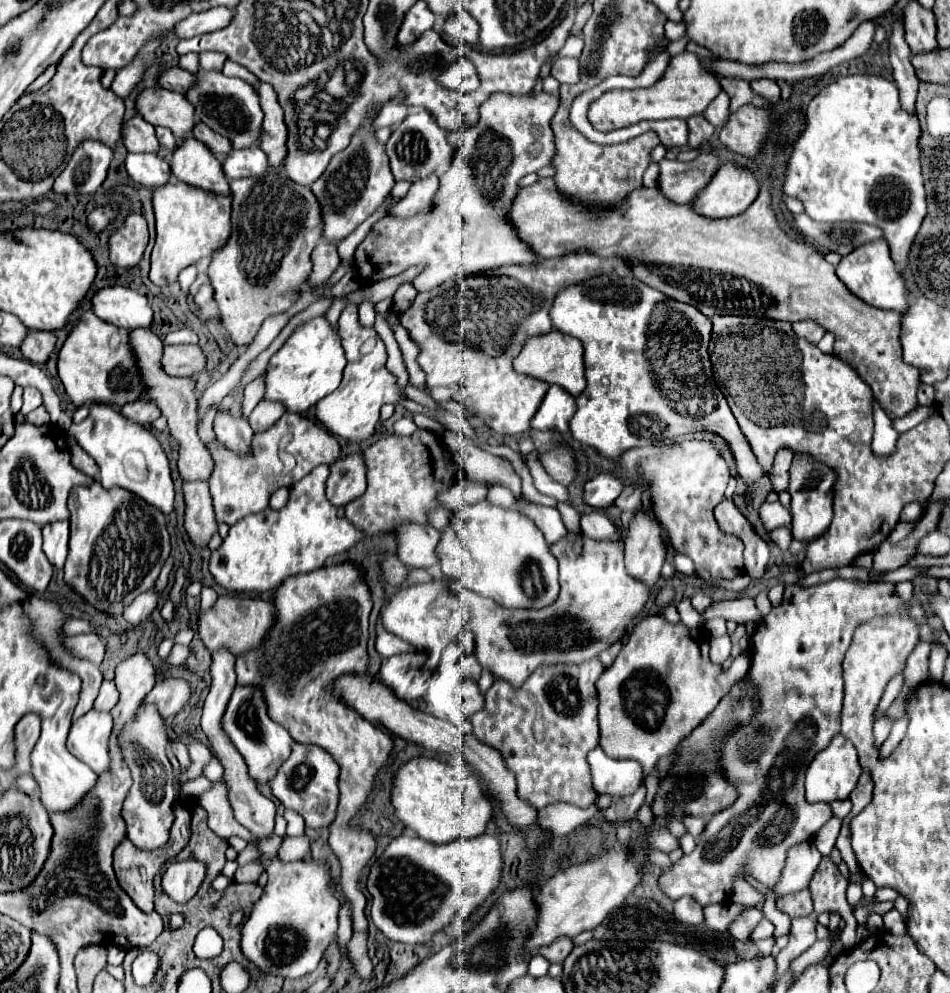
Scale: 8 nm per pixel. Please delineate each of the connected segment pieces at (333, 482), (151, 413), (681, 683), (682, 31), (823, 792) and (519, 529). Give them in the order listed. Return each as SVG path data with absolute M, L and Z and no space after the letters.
M348 454L330 464L326 498L334 506L346 506L366 490L366 466L362 454Z
M138 400L138 402L130 402L130 404L122 406L120 414L138 424L152 424L160 416L160 408L154 402Z
M662 616L642 618L630 632L628 642L620 650L618 658L606 672L600 676L598 700L600 700L600 746L612 758L632 758L644 766L644 776L650 774L658 758L668 756L708 714L718 706L720 698L748 672L750 658L742 652L732 668L724 670L722 666L710 662L708 642L704 642L696 630L684 626L682 622L672 624Z
M666 22L666 38L668 40L680 40L680 38L684 38L686 34L686 24L685 22L678 22L678 24L674 24L674 22Z
M836 734L822 752L814 756L806 770L806 800L808 802L834 802L834 800L846 800L850 792L854 790L858 778L862 774L860 762L858 762L858 752L854 744L848 742L842 734Z
M488 500L478 502L476 506L462 506L454 512L448 526L440 532L440 542L436 546L436 556L440 560L440 570L444 578L456 578L464 588L492 598L500 606L518 606L518 608L544 608L552 604L558 596L558 562L550 554L544 534L536 524L520 514L516 508L492 506Z

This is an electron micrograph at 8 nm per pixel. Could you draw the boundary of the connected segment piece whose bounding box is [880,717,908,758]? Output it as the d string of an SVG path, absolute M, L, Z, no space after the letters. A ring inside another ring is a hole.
M902 717L893 724L889 737L880 748L880 756L882 758L888 757L892 750L898 746L906 734L907 727L908 719L906 717Z

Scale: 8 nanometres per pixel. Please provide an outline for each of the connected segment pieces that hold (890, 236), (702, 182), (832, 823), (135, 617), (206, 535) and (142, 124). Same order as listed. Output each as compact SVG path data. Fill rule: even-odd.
M876 74L840 76L808 104L808 126L794 146L788 162L784 192L804 204L806 214L816 222L866 222L878 226L890 244L892 260L900 272L908 272L908 252L926 216L926 190L920 168L920 122L900 104L894 80Z
M702 154L692 162L664 158L660 160L660 190L672 202L686 204L708 186L720 164L716 154Z
M830 818L814 836L814 844L816 848L822 852L822 854L828 854L830 848L834 848L836 844L836 838L838 838L838 832L840 832L840 820L838 818Z
M148 590L148 592L140 594L130 606L124 608L124 618L126 618L126 622L130 622L132 626L140 624L140 622L146 620L146 618L150 616L150 612L156 608L156 602L158 602L158 592Z
M184 482L184 502L184 528L192 544L204 548L218 532L208 482Z
M134 116L124 124L124 144L128 152L158 154L160 150L160 142L154 134L154 126L148 124L142 116Z

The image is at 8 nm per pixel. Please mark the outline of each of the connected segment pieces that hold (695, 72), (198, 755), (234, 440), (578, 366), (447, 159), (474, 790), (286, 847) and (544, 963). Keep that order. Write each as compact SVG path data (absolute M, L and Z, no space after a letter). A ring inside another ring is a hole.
M682 52L674 60L670 60L660 82L646 89L607 91L590 105L587 116L592 126L600 132L618 130L640 120L658 120L672 116L686 120L694 114L702 114L708 104L720 94L720 90L722 88L718 80L700 66L696 54Z
M190 742L188 744L188 752L190 752L190 756L192 756L192 760L194 760L194 766L190 766L190 772L188 774L184 774L182 778L184 780L190 780L190 778L196 778L196 776L200 776L202 774L202 768L204 768L204 764L210 760L210 750L202 744L202 742Z
M218 410L214 418L214 432L228 450L246 452L250 448L252 428L244 416L232 416L230 410Z
M550 330L548 334L542 336L532 336L526 340L522 352L514 358L514 368L520 374L534 376L538 380L544 380L548 384L558 384L570 394L578 396L586 388L586 378L584 378L584 348L582 342L574 336L562 334L558 330Z
M420 108L408 114L408 118L394 128L390 140L386 142L386 154L390 158L390 168L394 178L414 184L416 180L422 180L430 174L442 174L444 170L448 170L448 166L452 164L452 154L456 154L456 146L450 144L448 132L436 126L432 114Z
M412 758L398 770L392 804L396 816L406 824L406 828L434 844L448 844L456 838L476 838L484 834L494 816L492 800L482 790L478 776L474 772L470 776L470 772L462 772L436 758Z
M286 836L282 846L280 846L280 860L282 862L296 862L296 860L306 858L308 854L310 854L308 836L298 836L298 838Z
M534 954L534 956L530 958L530 966L528 966L528 972L530 972L530 974L546 976L546 974L548 974L548 968L550 968L548 960L546 960L546 958L542 958L540 954Z

